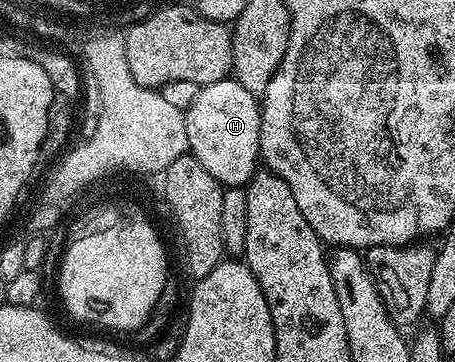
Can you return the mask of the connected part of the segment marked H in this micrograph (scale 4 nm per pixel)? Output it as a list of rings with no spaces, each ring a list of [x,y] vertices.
[[[234,78],[211,82],[202,87],[199,98],[186,108],[185,125],[189,152],[203,162],[207,174],[225,188],[248,185],[259,168],[262,105],[258,97]]]

